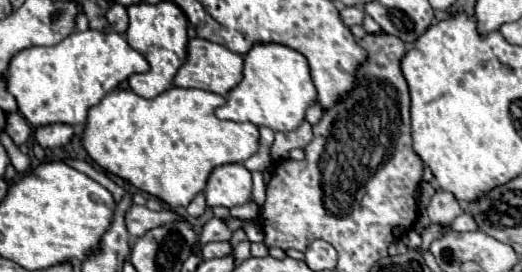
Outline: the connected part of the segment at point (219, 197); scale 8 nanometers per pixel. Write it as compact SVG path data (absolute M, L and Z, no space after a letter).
M243 163L219 165L211 171L203 193L209 207L243 205L251 199L251 173Z

